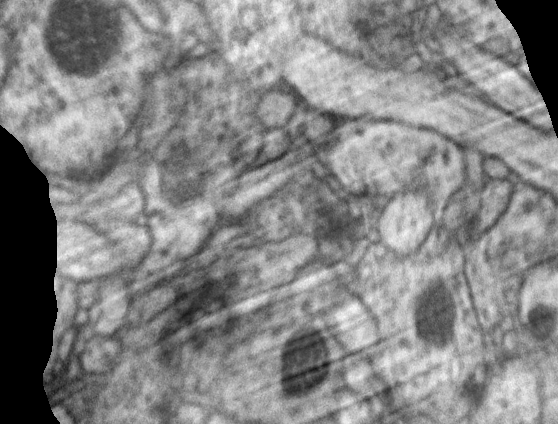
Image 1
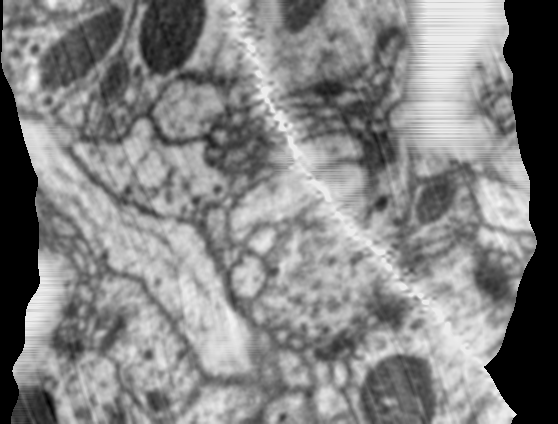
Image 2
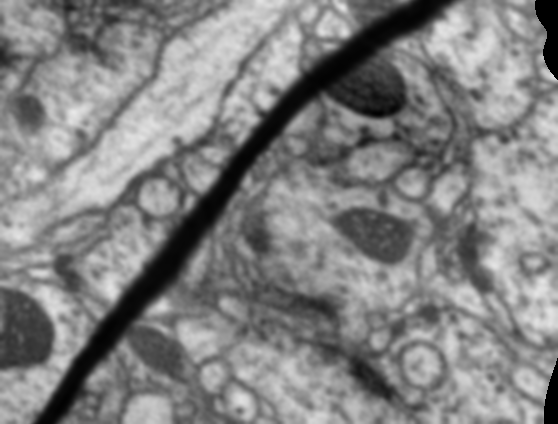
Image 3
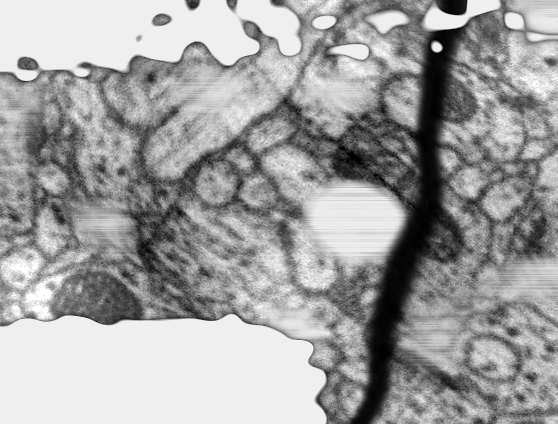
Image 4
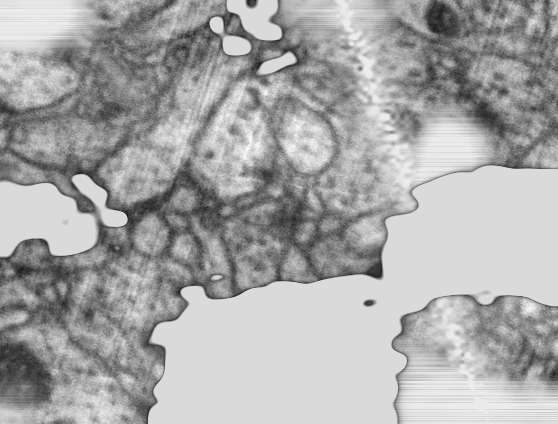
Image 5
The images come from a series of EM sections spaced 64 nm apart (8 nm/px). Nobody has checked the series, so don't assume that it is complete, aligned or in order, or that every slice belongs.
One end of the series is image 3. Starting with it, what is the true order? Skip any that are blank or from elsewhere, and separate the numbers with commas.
3, 2, 4, 1, 5

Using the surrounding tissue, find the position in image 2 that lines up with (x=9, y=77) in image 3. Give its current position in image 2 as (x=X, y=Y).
(x=134, y=413)

